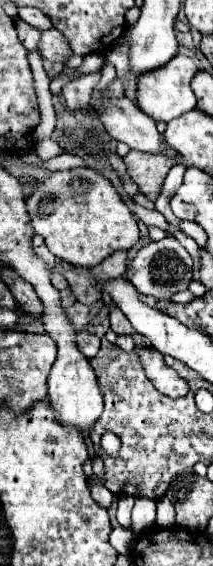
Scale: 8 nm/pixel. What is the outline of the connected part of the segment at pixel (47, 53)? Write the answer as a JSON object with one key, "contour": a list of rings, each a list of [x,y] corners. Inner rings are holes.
{"contour":[[[49,28],[43,32],[41,42],[39,42],[39,54],[41,56],[45,56],[49,60],[65,62],[69,52],[71,52],[71,48],[67,44],[67,38],[57,28]]]}

